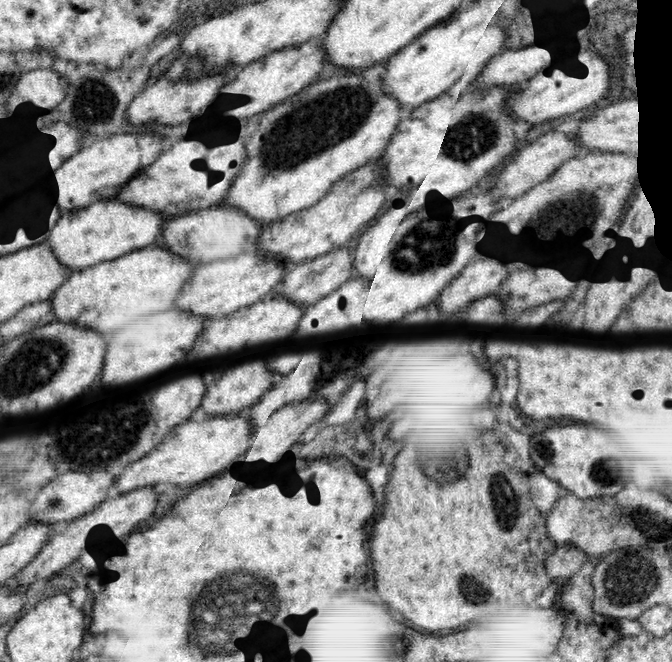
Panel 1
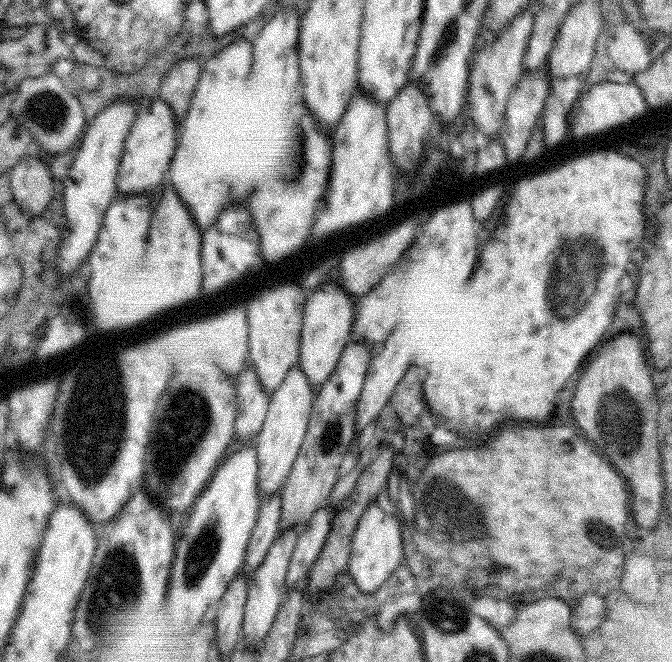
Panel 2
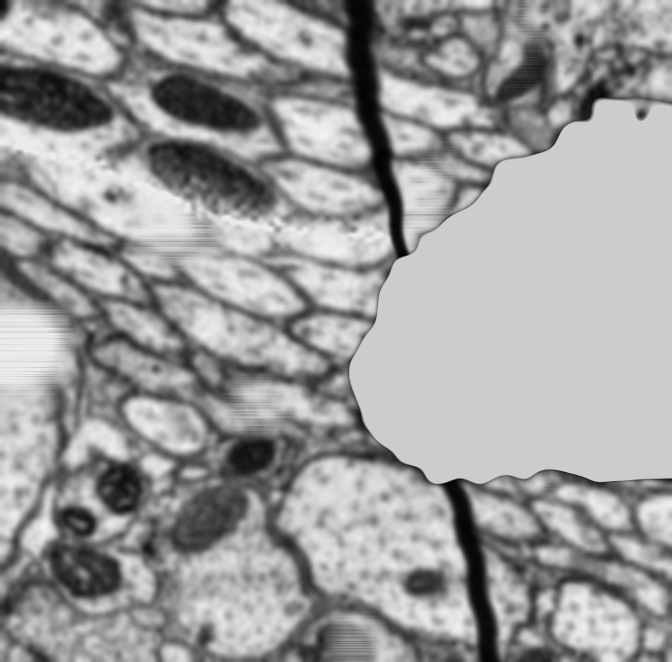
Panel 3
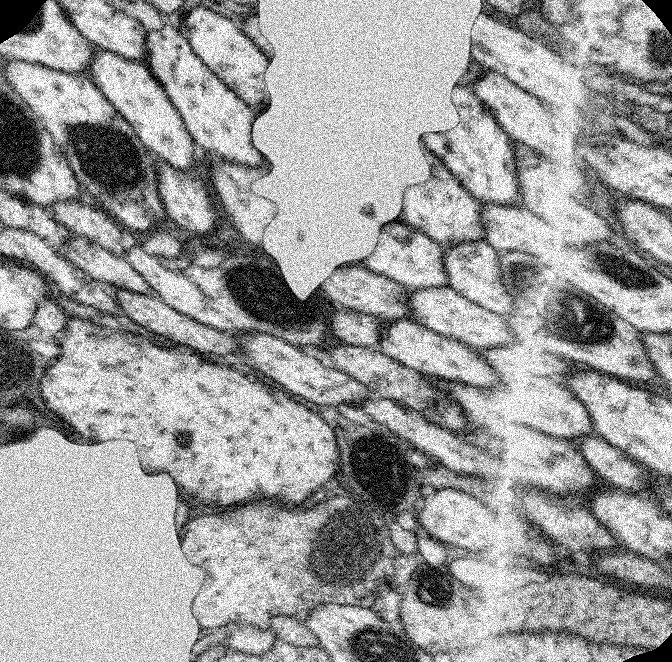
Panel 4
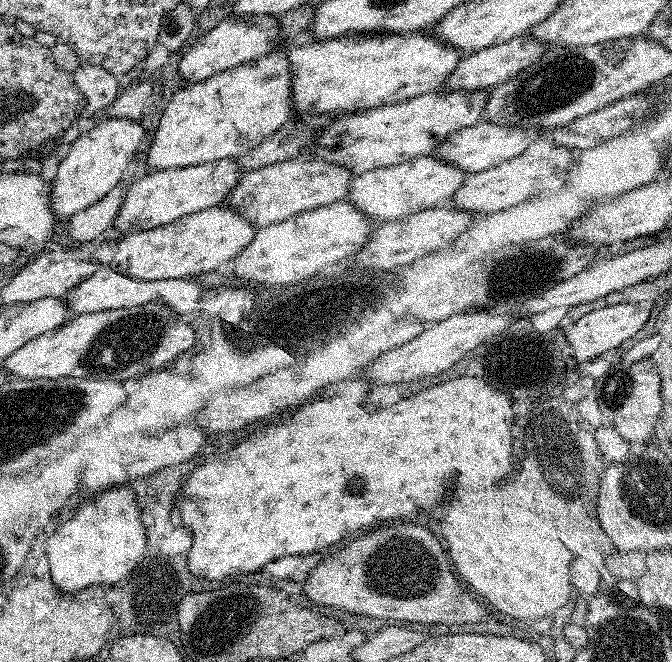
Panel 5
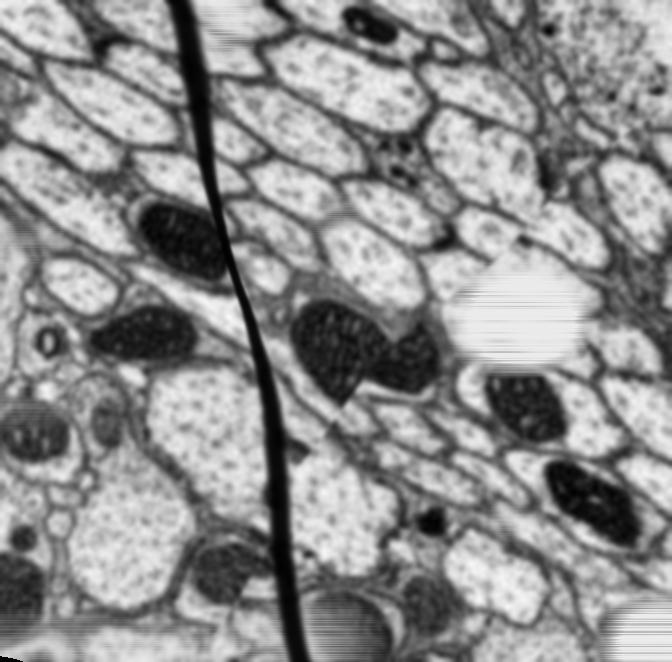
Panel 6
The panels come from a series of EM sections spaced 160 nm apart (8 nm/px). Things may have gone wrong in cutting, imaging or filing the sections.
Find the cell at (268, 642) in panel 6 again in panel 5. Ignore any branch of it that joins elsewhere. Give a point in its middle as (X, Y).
(390, 642)

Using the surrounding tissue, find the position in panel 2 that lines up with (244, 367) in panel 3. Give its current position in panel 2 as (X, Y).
(331, 476)

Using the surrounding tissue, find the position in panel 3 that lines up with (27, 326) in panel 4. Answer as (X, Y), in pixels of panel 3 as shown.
(544, 624)

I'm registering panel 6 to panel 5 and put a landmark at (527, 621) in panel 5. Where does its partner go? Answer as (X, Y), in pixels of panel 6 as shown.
(94, 585)

